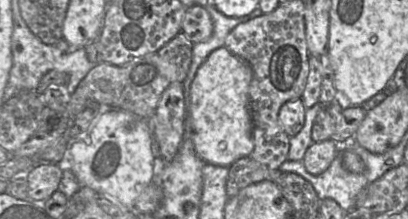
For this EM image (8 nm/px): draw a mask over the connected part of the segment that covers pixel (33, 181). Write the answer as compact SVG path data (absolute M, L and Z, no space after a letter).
M38 163L27 173L28 194L38 202L46 202L59 190L63 169L58 164Z

